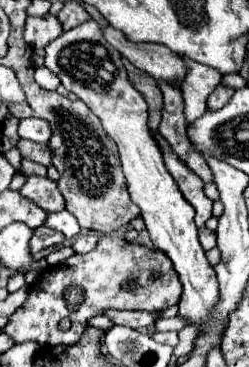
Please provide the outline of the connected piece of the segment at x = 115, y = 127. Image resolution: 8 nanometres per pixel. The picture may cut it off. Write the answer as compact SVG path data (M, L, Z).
M88 20L68 32L62 32L62 36L56 38L52 46L48 46L46 68L50 68L62 80L62 86L68 92L76 94L76 98L90 106L90 110L100 118L106 134L116 142L130 198L140 208L140 216L146 224L152 244L168 254L174 270L180 276L184 290L178 302L178 314L186 316L202 330L210 308L218 300L216 272L208 264L206 252L198 242L198 228L194 224L192 204L180 194L176 180L168 176L162 152L152 138L152 132L148 128L148 104L128 82L126 68L118 50L104 40L98 22Z

